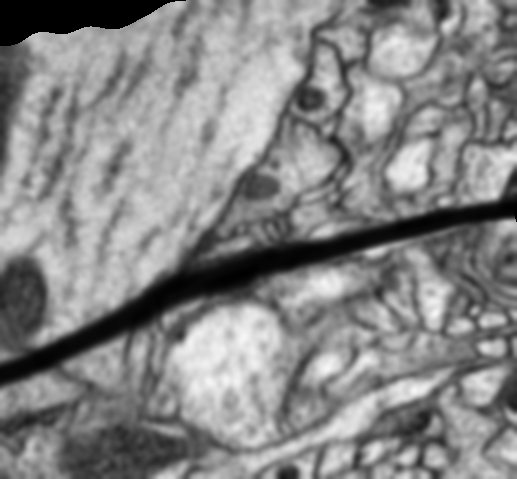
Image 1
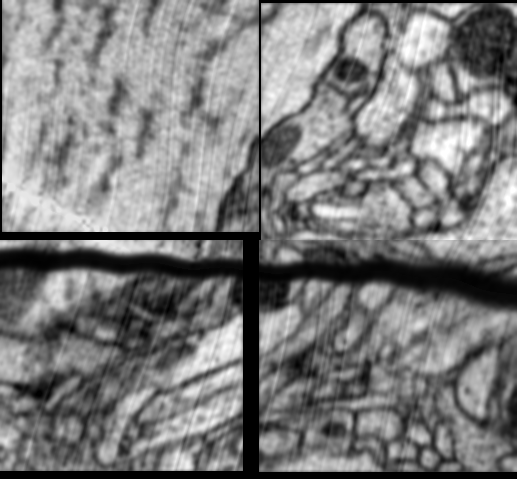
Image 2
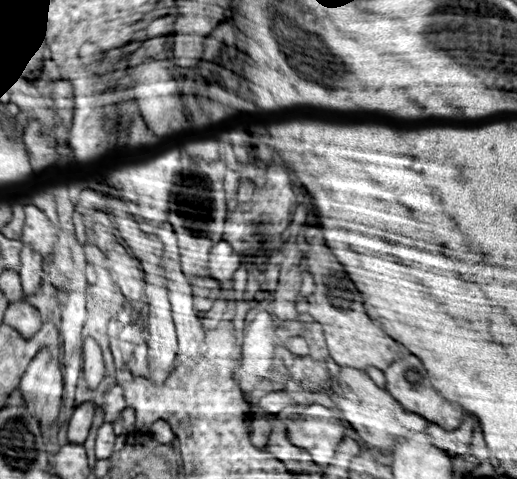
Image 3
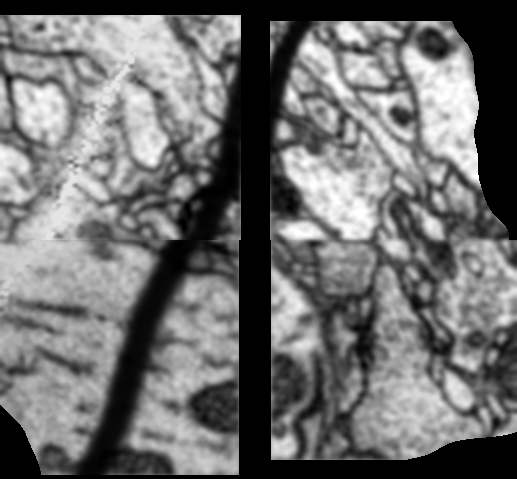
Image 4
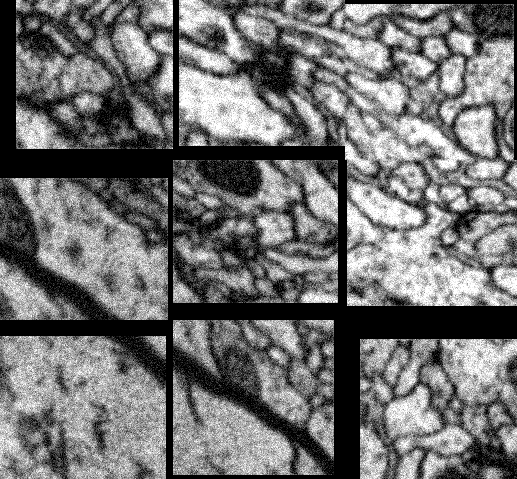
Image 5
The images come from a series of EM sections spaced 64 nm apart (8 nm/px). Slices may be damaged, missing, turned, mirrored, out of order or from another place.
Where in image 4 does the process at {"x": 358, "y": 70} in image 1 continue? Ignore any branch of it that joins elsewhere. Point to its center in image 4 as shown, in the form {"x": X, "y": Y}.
{"x": 6, "y": 176}

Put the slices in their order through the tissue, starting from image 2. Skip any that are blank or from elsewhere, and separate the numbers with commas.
2, 5, 3, 4, 1

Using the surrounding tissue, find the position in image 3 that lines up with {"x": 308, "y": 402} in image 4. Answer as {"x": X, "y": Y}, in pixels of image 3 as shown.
{"x": 286, "y": 20}

